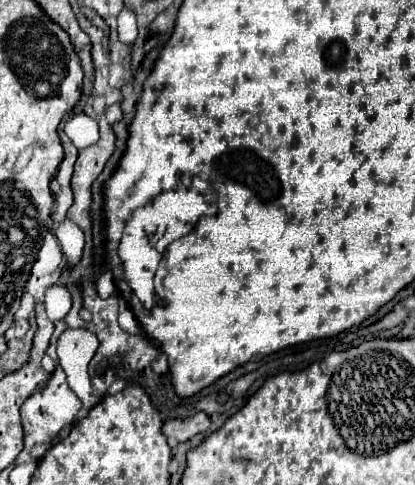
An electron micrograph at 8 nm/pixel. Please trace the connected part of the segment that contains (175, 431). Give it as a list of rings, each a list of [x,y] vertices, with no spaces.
[[[198,412],[192,418],[186,418],[186,420],[180,420],[180,418],[166,420],[164,426],[162,426],[162,432],[164,432],[166,438],[176,438],[178,442],[186,442],[192,436],[206,432],[208,426],[210,426],[210,418],[204,412]]]

